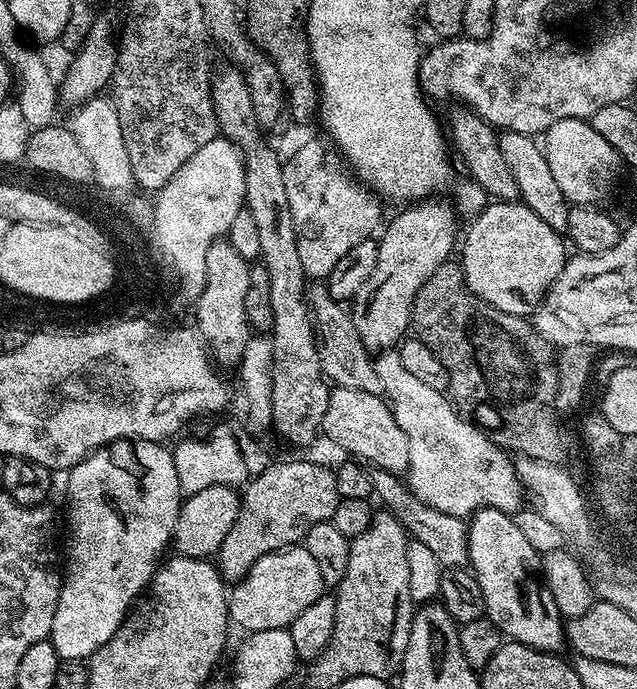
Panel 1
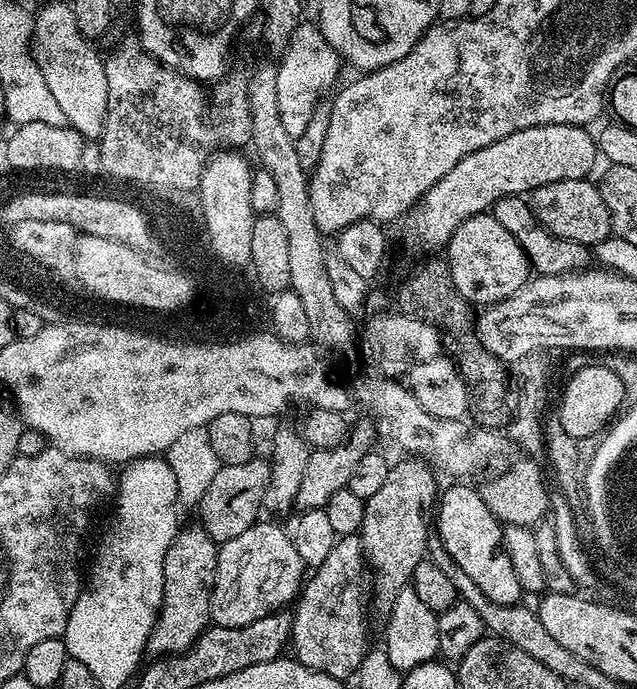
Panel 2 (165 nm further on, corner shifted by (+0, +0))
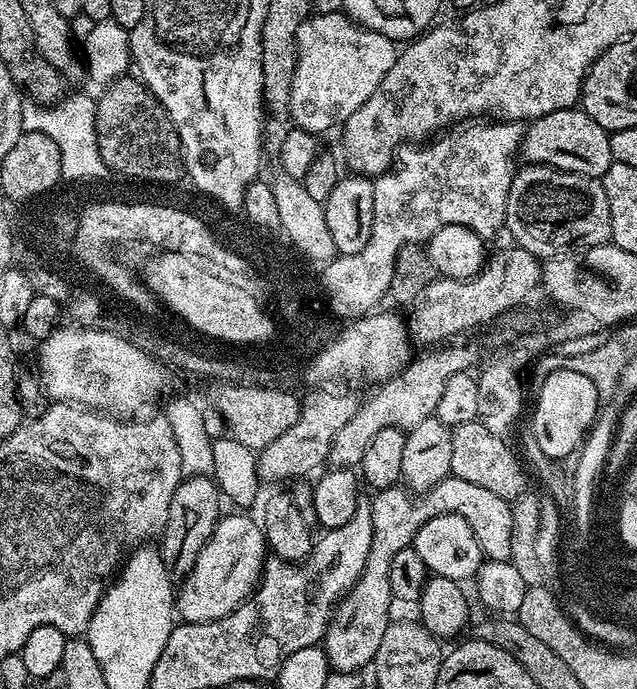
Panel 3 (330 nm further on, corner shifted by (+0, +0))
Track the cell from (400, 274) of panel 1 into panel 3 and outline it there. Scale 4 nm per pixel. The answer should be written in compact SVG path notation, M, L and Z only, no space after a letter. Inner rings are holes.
M579 106L554 110L554 114L546 114L531 121L524 128L524 140L520 144L519 155L525 156L523 159L529 164L545 164L558 170L597 178L603 178L606 170L610 170L614 162L610 150L610 133L602 126L598 126L598 122L594 122L594 118L590 118L590 114L586 114Z

